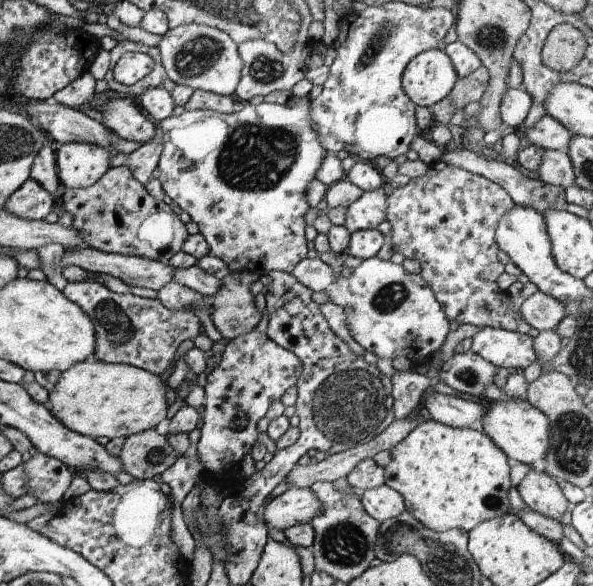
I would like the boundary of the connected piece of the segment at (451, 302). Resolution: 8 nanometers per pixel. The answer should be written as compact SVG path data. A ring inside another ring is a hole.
M439 159L430 164L425 175L410 179L404 187L387 197L386 220L392 227L395 252L419 261L420 276L433 290L449 321L486 325L518 331L535 337L537 331L520 318L519 302L513 307L503 299L497 277L504 265L497 258L496 227L514 201L498 183L446 164Z

